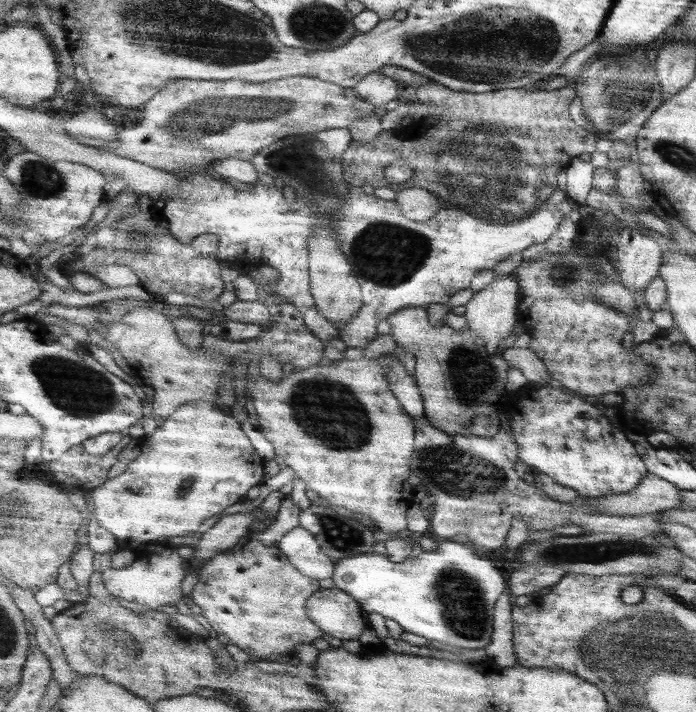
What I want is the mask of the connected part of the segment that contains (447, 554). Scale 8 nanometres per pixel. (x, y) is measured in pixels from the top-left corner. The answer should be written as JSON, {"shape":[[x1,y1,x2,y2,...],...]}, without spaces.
{"shape":[[439,542,439,550,431,554,421,554,415,560,407,562,393,562,389,556,381,554,365,554,365,556,355,556,349,560,337,562,337,572,333,576,333,582,339,590,347,592,353,596,359,606,367,612,377,612,383,618,395,620,405,632,423,636,427,640,437,640,441,644,447,644,449,650,485,650,489,646,491,636,493,636,493,612,495,612,495,602,499,596,509,590,509,580,501,574,501,570,491,562,479,558,471,548,459,544,459,542]]}

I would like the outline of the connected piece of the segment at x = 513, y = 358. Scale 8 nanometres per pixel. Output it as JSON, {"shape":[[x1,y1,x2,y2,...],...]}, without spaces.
{"shape":[[505,346,501,352,503,358,517,368,529,382,549,382,551,376,545,372,543,358,533,350,533,348,517,348,517,346]]}

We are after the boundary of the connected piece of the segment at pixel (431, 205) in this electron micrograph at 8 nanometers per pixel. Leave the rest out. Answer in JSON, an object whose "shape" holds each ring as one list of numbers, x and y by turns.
{"shape":[[423,188,401,190,399,198,395,202,399,202,399,206,407,218,417,220,417,222,427,222,427,220,435,218,435,214,441,212,439,198,435,198,429,190,423,190]]}

